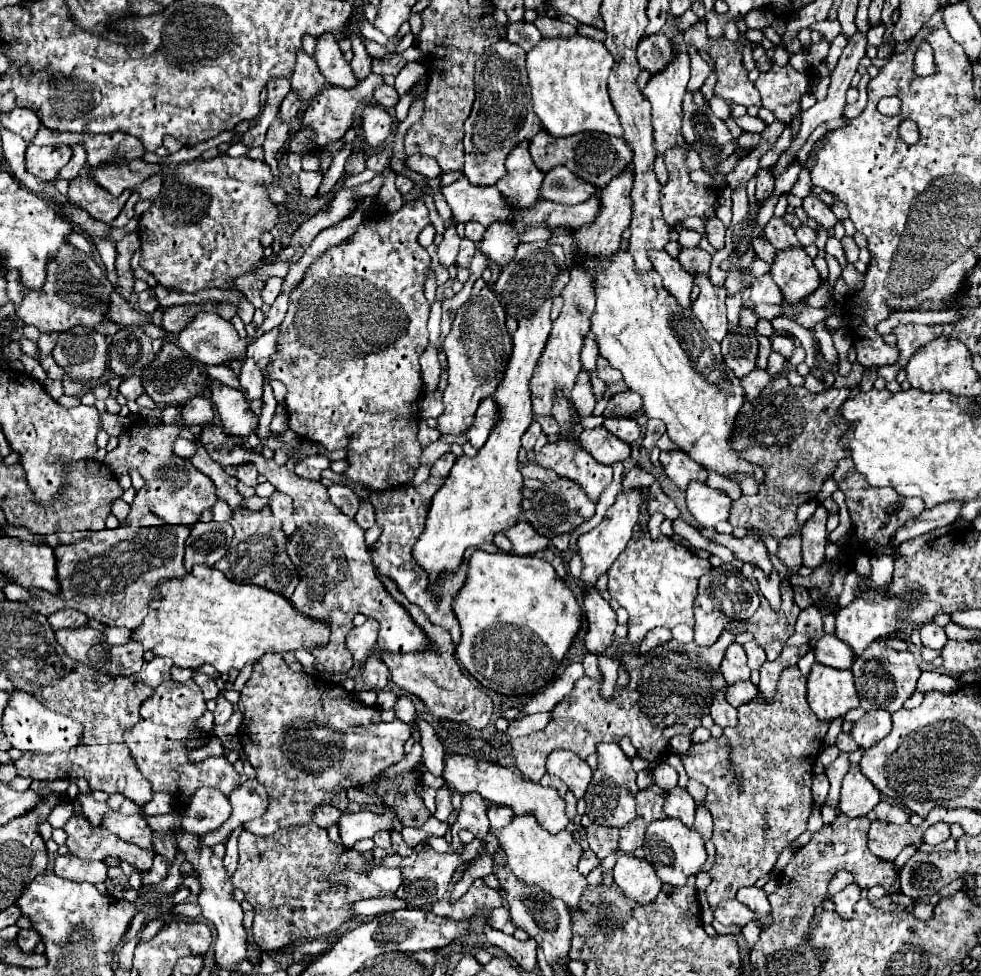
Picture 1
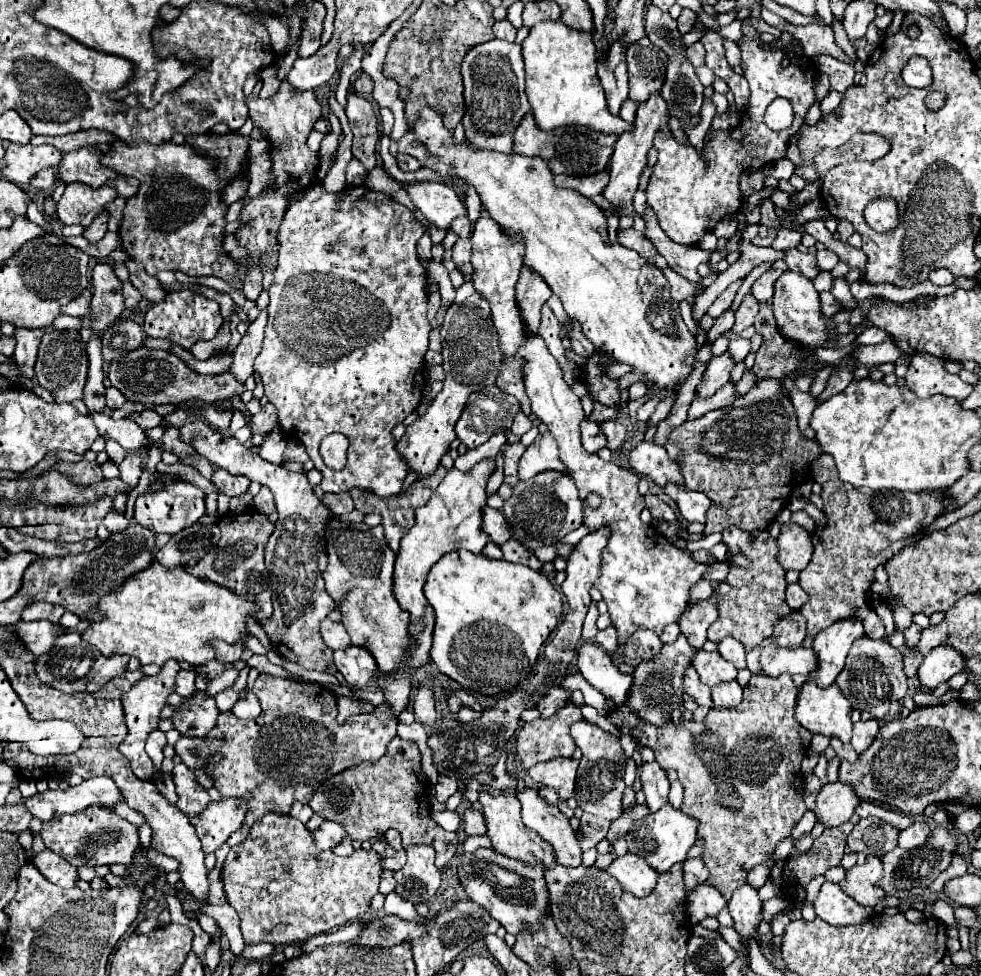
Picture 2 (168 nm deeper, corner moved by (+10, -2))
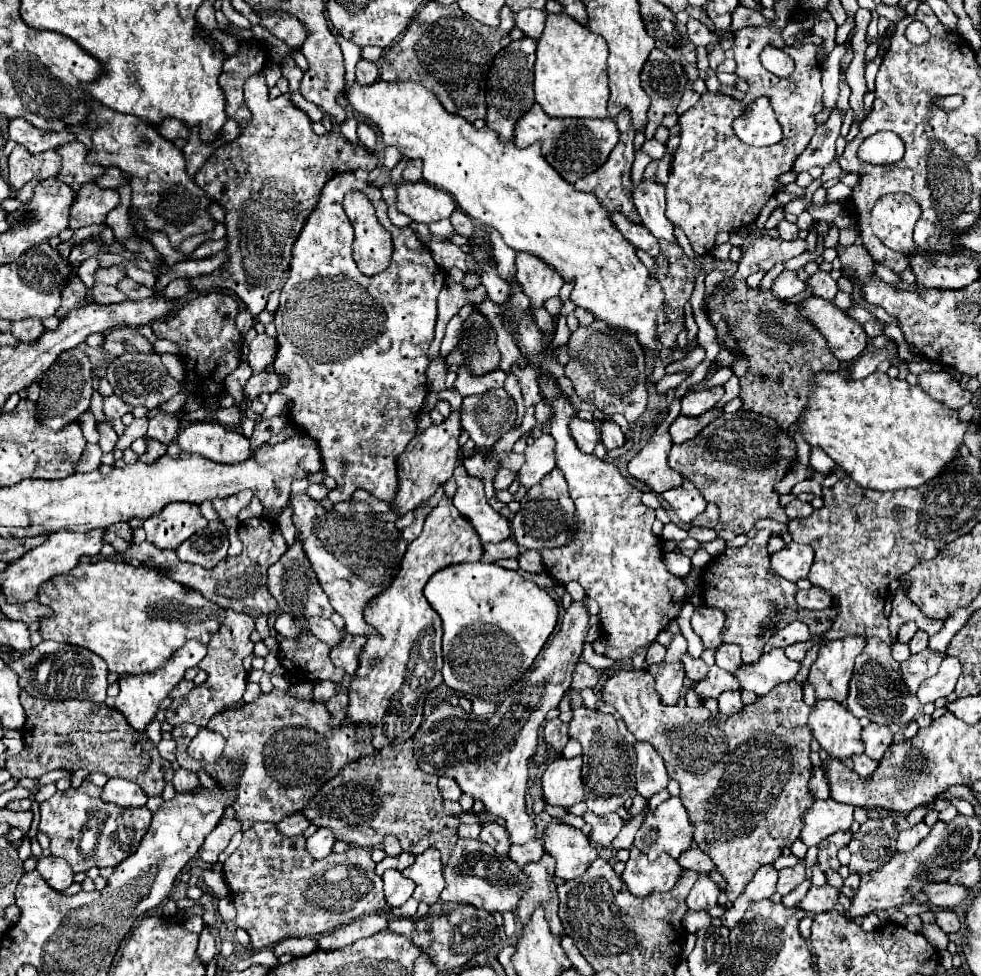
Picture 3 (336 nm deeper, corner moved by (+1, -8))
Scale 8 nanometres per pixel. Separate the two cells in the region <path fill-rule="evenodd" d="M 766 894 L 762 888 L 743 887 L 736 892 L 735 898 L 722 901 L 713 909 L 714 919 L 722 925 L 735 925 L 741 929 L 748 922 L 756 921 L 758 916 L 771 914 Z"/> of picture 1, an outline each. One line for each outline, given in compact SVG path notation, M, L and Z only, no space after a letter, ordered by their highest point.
M755 886L743 887L736 892L735 899L758 916L768 916L771 914L771 906L766 894L762 888Z
M728 899L720 902L713 909L714 919L722 925L735 925L739 929L743 928L748 922L756 921L758 914L750 911L748 907L737 901L737 899Z

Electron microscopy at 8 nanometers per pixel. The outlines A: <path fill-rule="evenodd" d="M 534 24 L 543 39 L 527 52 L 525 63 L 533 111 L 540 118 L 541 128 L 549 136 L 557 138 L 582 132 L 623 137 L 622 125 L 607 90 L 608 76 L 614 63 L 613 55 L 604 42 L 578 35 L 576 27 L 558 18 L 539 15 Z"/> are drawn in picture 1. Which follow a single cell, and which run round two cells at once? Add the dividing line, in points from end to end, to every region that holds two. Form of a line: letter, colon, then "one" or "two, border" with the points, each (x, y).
A: two, border (576, 34), (571, 36), (545, 36), (543, 38)

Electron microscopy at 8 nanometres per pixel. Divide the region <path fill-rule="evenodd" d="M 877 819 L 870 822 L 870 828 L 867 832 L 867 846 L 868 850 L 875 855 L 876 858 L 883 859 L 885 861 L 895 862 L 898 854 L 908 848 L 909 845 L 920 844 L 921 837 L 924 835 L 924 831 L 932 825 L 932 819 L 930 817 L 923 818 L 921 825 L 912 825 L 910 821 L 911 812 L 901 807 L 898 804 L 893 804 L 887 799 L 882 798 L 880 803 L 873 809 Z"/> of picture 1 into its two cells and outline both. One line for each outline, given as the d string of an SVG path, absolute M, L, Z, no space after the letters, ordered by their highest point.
M882 798L880 803L873 809L877 819L888 823L903 824L910 821L911 812L898 804L893 804Z
M930 817L923 818L921 825L912 825L910 822L903 824L888 823L876 819L870 822L867 832L868 850L876 858L895 862L898 854L909 845L920 844L924 831L932 825Z

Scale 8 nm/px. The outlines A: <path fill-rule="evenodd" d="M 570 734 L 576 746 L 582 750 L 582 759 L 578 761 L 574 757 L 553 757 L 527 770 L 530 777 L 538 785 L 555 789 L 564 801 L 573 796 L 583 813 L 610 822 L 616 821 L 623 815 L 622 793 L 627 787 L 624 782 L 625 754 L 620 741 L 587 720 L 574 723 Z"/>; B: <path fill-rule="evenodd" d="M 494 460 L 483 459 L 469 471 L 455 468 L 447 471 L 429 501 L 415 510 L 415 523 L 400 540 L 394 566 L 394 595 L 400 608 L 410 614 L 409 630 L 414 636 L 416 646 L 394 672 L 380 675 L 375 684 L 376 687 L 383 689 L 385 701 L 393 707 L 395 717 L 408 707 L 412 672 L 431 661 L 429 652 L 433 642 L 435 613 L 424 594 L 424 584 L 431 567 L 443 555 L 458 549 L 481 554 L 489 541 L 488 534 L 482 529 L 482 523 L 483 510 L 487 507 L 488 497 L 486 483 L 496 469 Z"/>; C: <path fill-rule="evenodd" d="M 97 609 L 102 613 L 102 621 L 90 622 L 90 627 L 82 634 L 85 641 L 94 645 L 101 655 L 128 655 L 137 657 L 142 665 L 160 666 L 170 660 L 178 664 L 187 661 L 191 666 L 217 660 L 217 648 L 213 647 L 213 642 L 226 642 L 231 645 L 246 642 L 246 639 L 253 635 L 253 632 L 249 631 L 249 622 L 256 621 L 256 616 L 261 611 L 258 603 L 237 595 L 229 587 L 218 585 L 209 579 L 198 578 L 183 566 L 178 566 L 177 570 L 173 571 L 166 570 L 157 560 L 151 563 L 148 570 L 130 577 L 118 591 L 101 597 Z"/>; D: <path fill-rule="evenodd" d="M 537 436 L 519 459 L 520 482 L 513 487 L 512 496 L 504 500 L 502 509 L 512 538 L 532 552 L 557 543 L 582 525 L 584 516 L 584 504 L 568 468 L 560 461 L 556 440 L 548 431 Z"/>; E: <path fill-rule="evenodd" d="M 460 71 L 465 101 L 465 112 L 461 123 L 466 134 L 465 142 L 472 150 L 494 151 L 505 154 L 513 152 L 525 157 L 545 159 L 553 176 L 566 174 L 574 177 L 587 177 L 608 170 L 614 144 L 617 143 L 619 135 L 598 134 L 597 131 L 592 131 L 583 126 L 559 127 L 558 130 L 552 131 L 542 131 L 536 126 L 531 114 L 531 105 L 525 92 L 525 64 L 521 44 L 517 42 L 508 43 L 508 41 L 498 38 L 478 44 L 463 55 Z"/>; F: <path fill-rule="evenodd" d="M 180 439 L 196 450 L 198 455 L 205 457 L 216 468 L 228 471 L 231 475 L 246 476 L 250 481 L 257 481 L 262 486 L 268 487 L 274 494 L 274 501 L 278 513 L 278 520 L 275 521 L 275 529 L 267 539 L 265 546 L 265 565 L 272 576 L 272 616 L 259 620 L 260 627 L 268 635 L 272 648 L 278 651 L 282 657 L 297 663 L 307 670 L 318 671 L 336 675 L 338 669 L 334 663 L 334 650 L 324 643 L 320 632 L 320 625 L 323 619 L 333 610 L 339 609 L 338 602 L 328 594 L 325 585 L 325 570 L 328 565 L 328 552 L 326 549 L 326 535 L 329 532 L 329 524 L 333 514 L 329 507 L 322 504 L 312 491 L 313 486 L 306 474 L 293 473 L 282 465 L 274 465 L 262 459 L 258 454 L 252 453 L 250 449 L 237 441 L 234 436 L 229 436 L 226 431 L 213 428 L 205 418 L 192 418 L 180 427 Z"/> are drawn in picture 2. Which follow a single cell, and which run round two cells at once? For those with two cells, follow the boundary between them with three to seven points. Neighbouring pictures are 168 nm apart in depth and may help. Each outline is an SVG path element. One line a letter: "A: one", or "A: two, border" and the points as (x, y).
A: two, border (579, 761), (576, 769), (573, 796)
B: one
C: one
D: two, border (567, 473), (559, 470), (545, 470), (520, 481)
E: two, border (530, 113), (520, 121), (513, 132), (513, 151)
F: one

